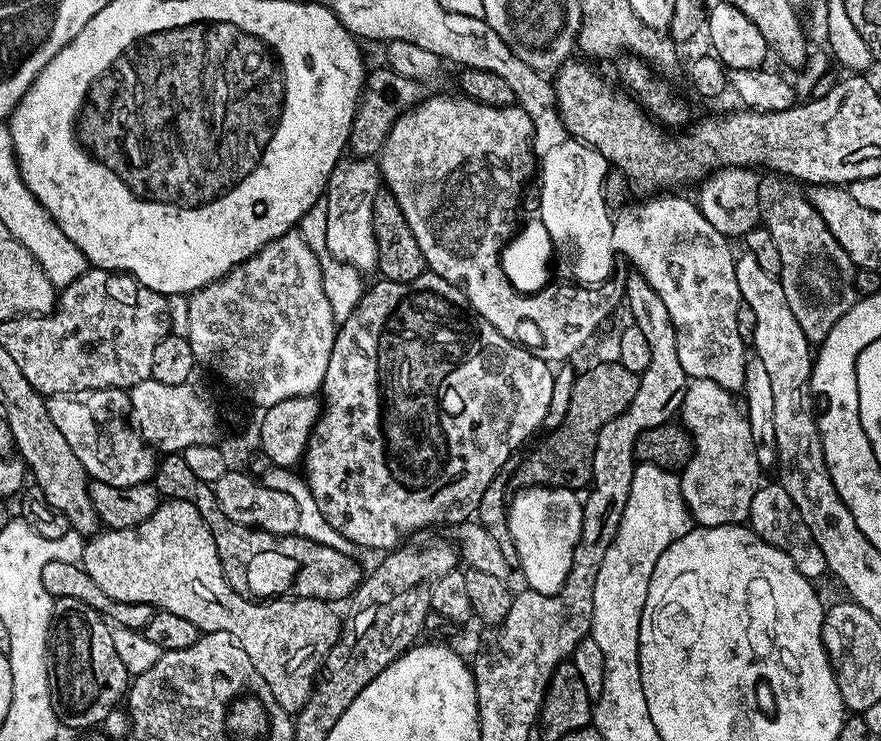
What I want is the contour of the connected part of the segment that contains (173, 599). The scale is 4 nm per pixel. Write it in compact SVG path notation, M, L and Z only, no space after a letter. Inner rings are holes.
M165 499L146 518L133 528L108 528L89 535L84 541L82 566L94 583L112 600L151 604L153 609L178 614L190 618L201 633L225 632L236 639L236 643L246 650L254 670L262 674L266 686L270 686L272 699L289 714L302 710L312 692L313 683L324 663L324 655L340 641L342 616L335 612L331 603L311 600L305 596L299 598L268 598L263 602L238 594L230 586L222 570L220 548L214 546L214 534L206 526L202 514L189 500Z

